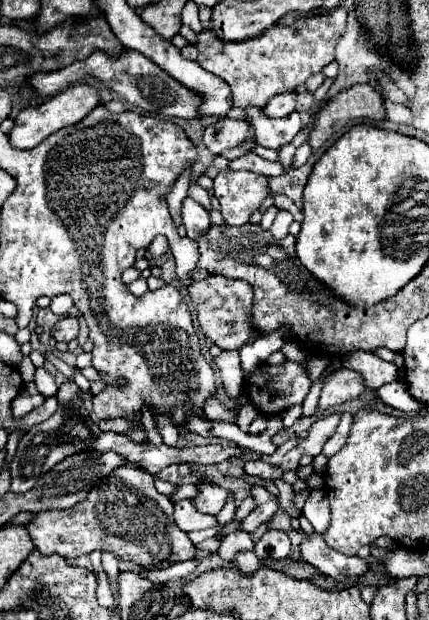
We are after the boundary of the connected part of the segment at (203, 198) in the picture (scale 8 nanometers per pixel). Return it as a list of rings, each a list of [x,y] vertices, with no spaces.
[[[194,183],[194,185],[190,185],[190,189],[188,189],[188,195],[190,195],[194,201],[198,201],[202,207],[206,207],[206,209],[212,209],[208,191],[206,191],[206,189],[202,189],[202,187],[198,187],[196,183]]]

